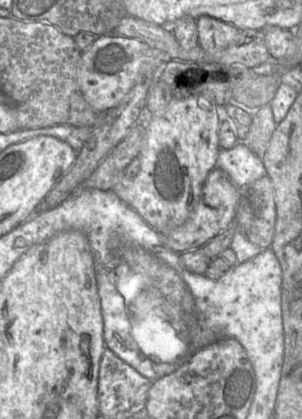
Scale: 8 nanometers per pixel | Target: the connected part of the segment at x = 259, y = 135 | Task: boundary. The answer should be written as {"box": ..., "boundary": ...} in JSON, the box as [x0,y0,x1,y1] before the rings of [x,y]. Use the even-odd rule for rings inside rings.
{"box":[243,104,276,158],"boundary":[[[270,104],[258,109],[252,116],[249,132],[243,143],[262,158],[276,127]]]}

